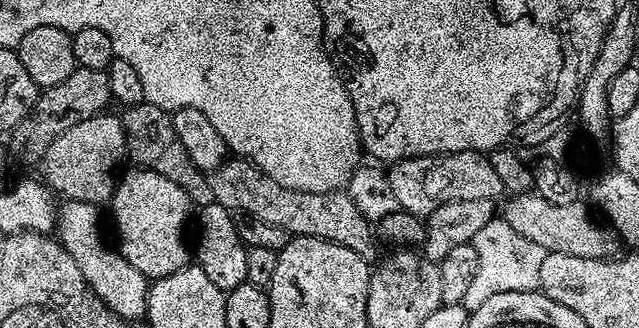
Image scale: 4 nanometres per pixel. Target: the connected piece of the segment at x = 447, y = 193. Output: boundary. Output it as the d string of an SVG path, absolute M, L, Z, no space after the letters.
M475 151L446 153L436 157L406 157L388 166L391 191L399 199L399 210L422 219L429 218L433 212L448 201L463 199L497 199L502 196L501 180L495 175L488 156Z

